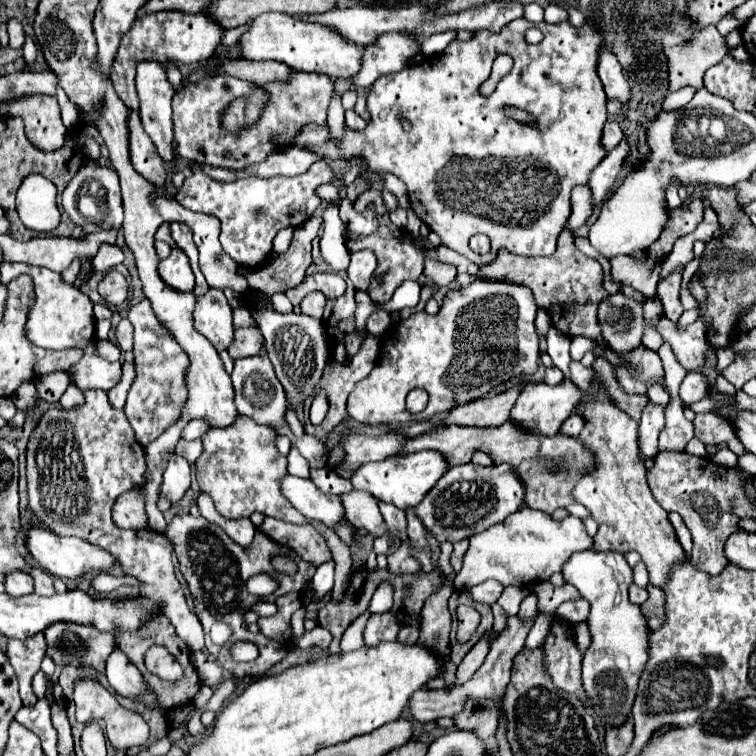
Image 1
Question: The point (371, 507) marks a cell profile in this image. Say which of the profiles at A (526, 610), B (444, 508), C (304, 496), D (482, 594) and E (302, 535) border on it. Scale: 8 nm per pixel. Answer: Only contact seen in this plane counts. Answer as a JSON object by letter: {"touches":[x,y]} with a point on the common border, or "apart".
{"A":"apart","B":"apart","C":{"touches":[343,507]},"D":"apart","E":"apart"}

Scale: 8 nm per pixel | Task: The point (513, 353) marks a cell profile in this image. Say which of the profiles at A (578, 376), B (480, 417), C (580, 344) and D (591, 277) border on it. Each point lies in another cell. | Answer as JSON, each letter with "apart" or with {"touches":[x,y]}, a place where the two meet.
{"A":"apart","B":{"touches":[471,401]},"C":"apart","D":{"touches":[514,282]}}

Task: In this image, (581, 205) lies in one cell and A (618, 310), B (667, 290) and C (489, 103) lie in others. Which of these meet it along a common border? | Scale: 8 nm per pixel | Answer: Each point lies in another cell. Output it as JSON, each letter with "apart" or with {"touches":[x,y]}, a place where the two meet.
{"A":"apart","B":"apart","C":{"touches":[571,208]}}

